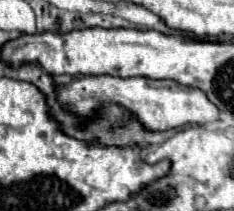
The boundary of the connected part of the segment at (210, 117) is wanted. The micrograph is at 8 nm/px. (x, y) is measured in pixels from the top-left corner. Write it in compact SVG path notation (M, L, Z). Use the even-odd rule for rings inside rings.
M88 75L58 87L58 99L64 107L88 119L92 119L94 109L104 101L124 105L144 123L144 127L152 131L166 131L182 125L208 125L218 121L218 107L210 103L210 99L206 97L206 93L202 93L202 89L186 87L176 81L156 81L148 77L122 79L122 77L110 77L110 75L100 75L100 77Z

